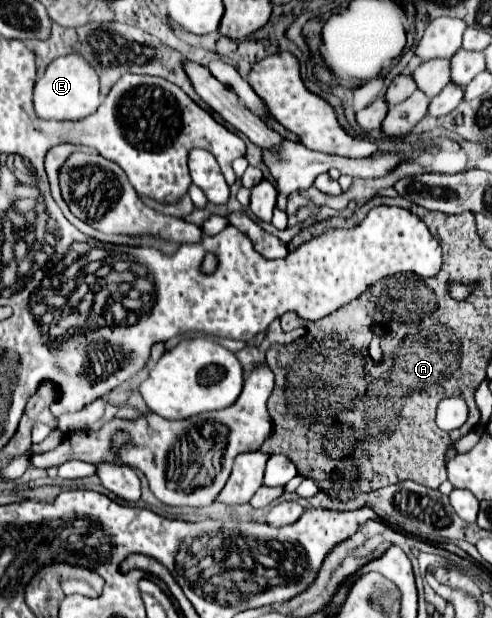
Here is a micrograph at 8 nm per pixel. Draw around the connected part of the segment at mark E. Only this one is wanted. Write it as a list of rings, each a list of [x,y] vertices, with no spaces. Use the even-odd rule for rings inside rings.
[[[65,55],[55,59],[45,73],[35,81],[33,91],[33,107],[37,117],[55,119],[55,121],[79,121],[89,117],[99,109],[104,101],[101,93],[101,81],[97,79],[95,69],[81,55]],[[100,82],[100,89],[99,89]]]

